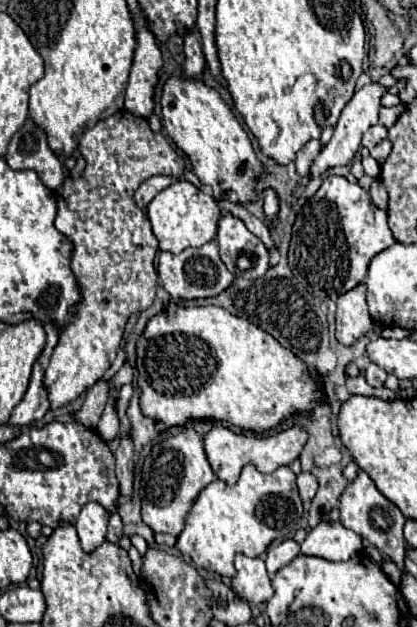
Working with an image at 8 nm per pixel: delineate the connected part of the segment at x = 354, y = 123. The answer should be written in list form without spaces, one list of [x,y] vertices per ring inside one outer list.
[[[370,83],[362,89],[358,89],[354,93],[354,97],[348,101],[348,105],[344,107],[338,123],[336,123],[336,129],[334,129],[334,135],[332,139],[320,149],[318,157],[314,159],[312,167],[310,167],[310,175],[308,179],[314,179],[318,175],[322,175],[324,171],[332,169],[332,167],[340,167],[340,165],[348,165],[352,161],[352,157],[358,153],[360,149],[360,141],[362,141],[362,135],[366,129],[370,129],[372,125],[378,123],[378,109],[380,109],[380,97],[386,93],[388,89],[378,85],[378,83]]]

